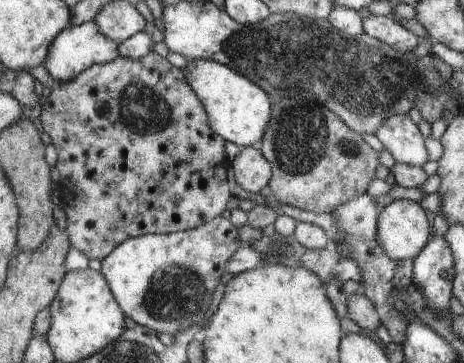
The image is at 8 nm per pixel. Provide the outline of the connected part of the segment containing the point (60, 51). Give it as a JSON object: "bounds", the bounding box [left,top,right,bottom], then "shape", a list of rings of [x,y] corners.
{"bounds":[42,20,119,84],"shape":[[[91,20],[74,27],[61,29],[55,40],[48,46],[48,54],[42,65],[47,69],[55,84],[66,83],[83,73],[91,65],[112,61],[119,54],[118,43],[105,38]]]}

